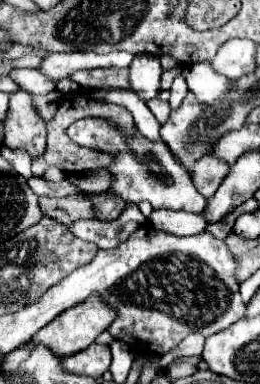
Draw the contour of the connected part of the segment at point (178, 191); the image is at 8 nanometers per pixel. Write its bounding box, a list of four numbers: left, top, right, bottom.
[67,117,207,213]

